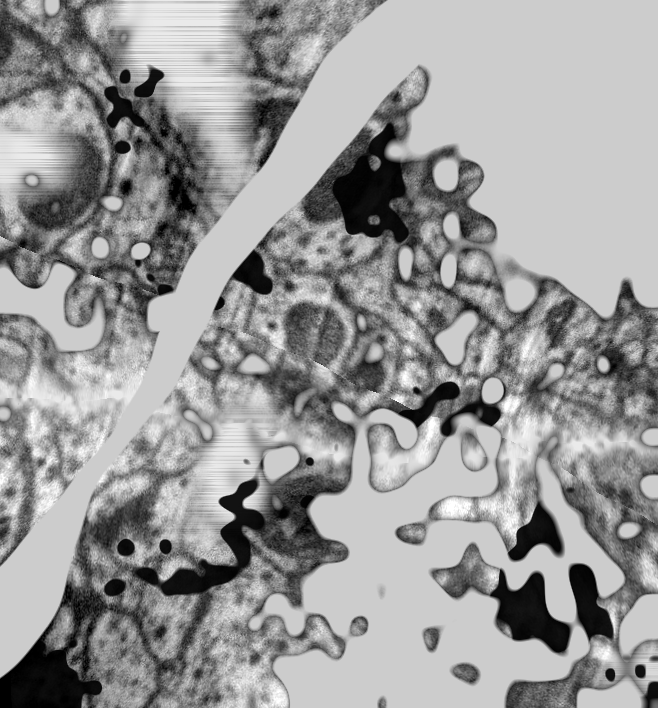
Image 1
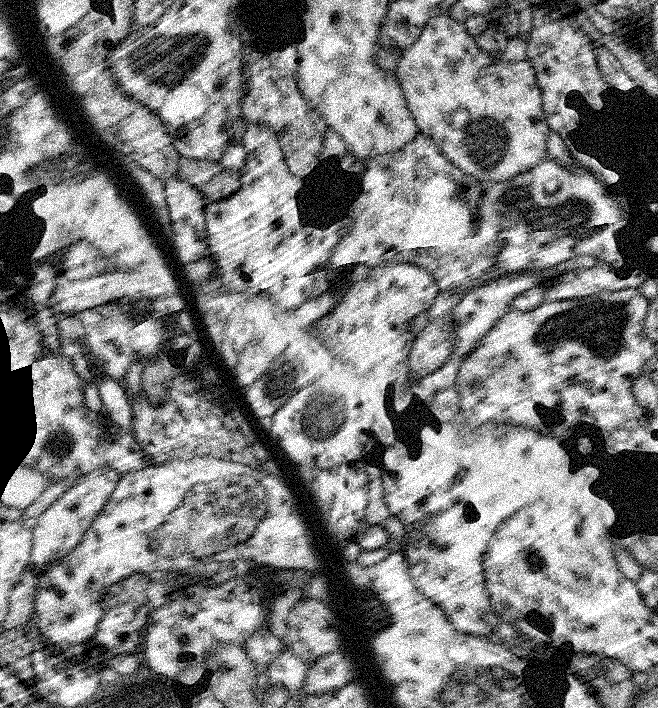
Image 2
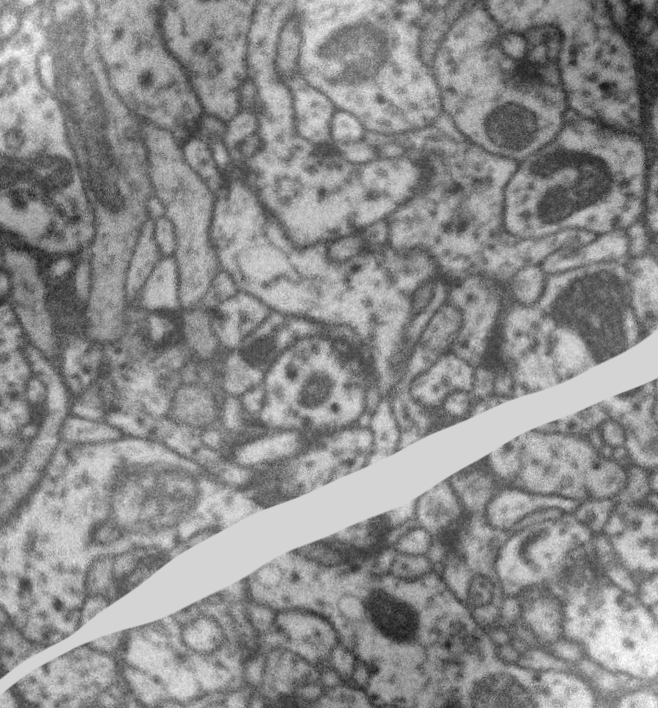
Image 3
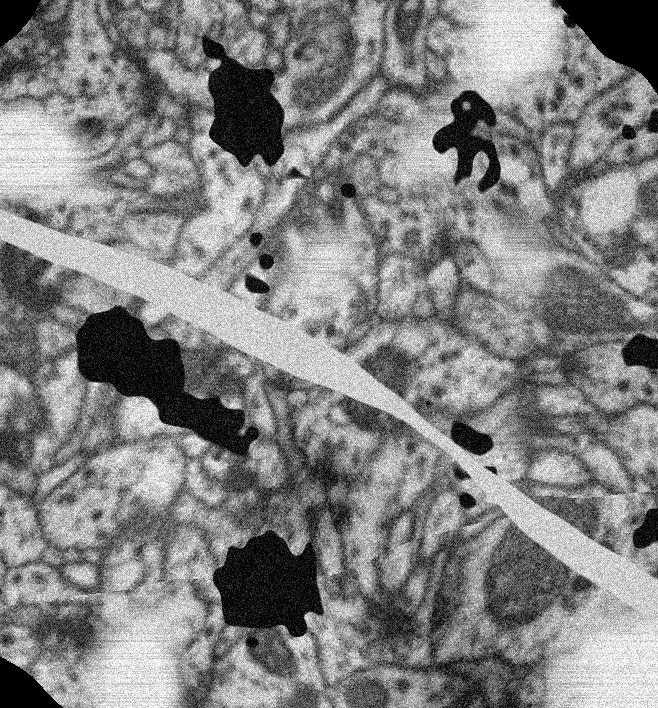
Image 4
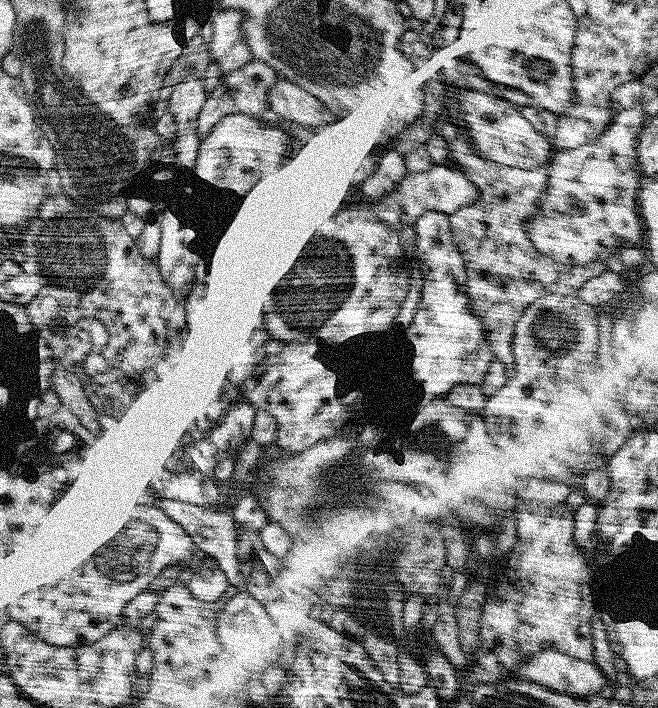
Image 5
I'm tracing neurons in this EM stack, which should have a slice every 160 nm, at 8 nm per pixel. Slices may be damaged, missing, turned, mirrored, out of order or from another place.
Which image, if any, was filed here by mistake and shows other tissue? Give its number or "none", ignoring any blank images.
none

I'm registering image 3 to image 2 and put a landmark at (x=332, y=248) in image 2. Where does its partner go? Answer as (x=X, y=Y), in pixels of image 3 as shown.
(x=368, y=209)

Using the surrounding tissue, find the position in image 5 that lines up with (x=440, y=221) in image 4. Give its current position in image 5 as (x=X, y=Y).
(x=139, y=316)

